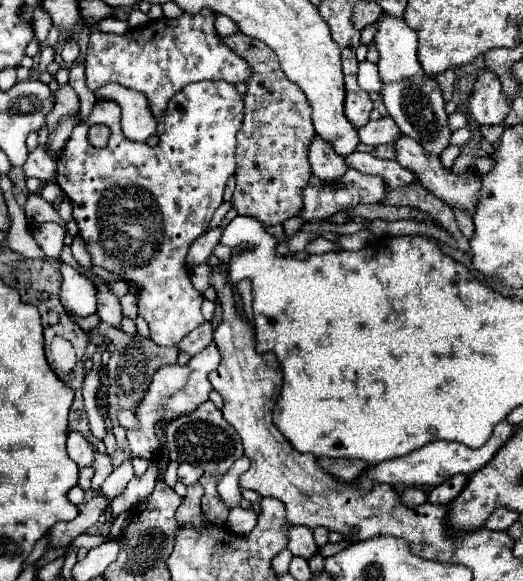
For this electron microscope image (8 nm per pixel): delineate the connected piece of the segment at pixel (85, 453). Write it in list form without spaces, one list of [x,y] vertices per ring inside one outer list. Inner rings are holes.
[[[71,430],[71,432],[69,432],[67,452],[69,452],[69,456],[71,456],[81,468],[93,464],[93,458],[95,458],[93,444],[91,444],[89,440],[85,440],[85,436],[83,436],[81,432],[77,432],[77,430]]]

